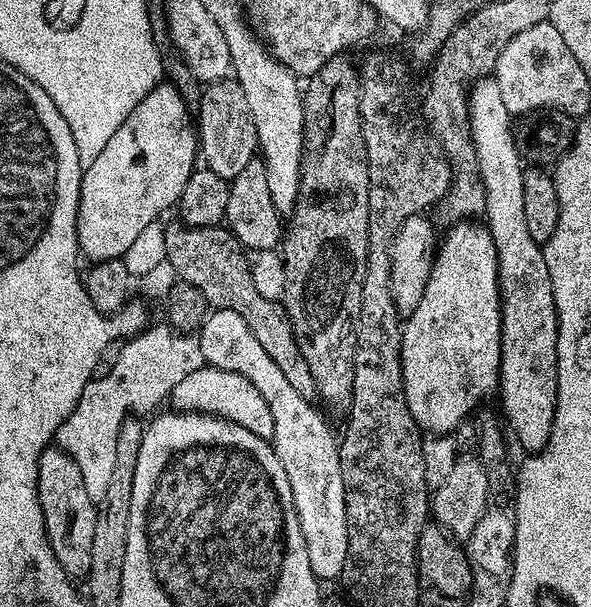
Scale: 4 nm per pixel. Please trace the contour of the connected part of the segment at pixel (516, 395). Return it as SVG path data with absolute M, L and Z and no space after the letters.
M494 75L482 76L471 86L471 92L467 96L469 106L469 122L471 123L471 133L473 142L477 146L477 162L481 170L481 182L485 186L485 223L491 232L491 237L497 250L497 266L499 267L499 301L501 302L501 366L499 367L499 390L497 400L503 403L502 419L506 427L515 435L515 440L524 448L524 453L534 454L543 449L549 442L549 434L553 430L553 418L555 417L555 407L557 406L557 334L559 333L559 315L555 309L555 299L553 298L553 282L549 282L549 266L545 266L545 258L540 244L533 242L533 237L529 234L529 225L525 223L525 190L523 189L523 173L525 171L524 161L519 154L519 148L515 145L515 132L511 123L513 117L509 110L505 110L505 101L501 99L501 90L497 87Z

